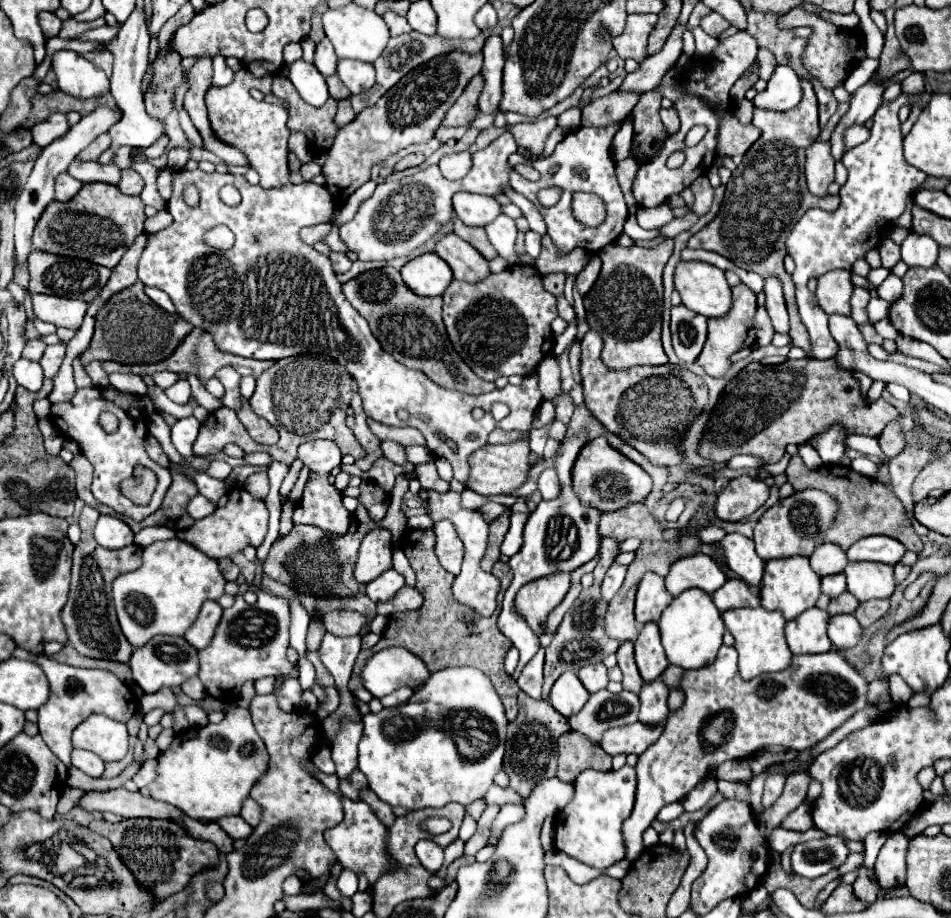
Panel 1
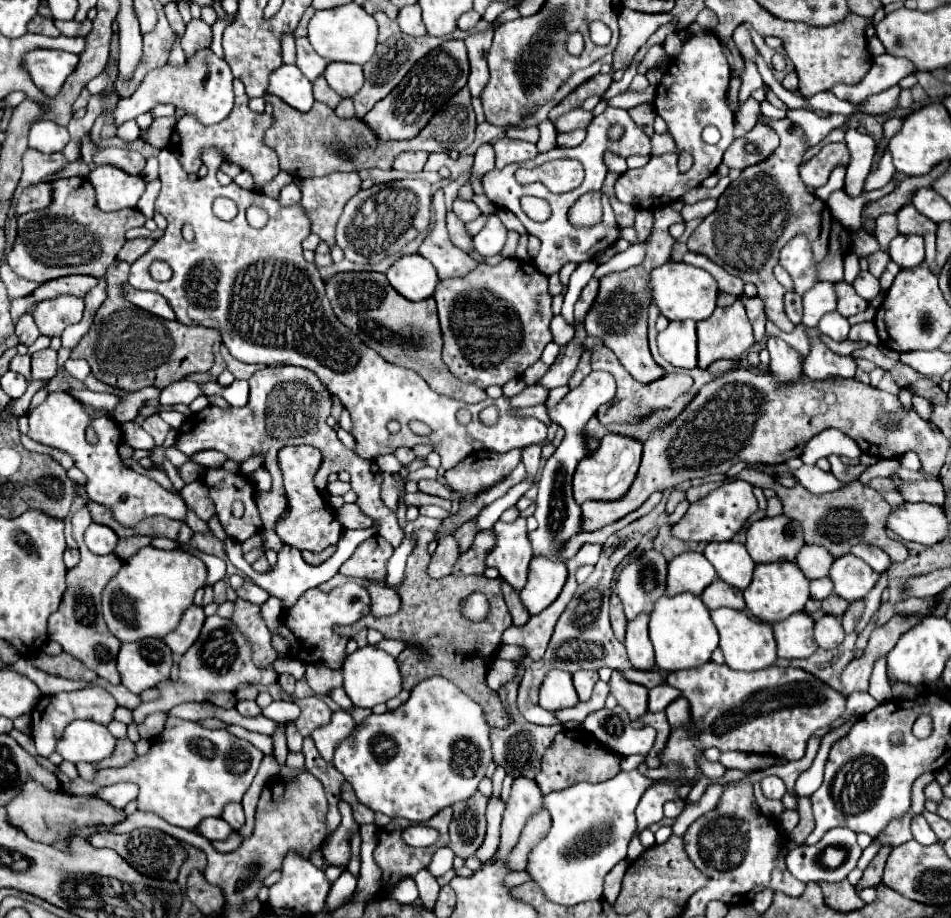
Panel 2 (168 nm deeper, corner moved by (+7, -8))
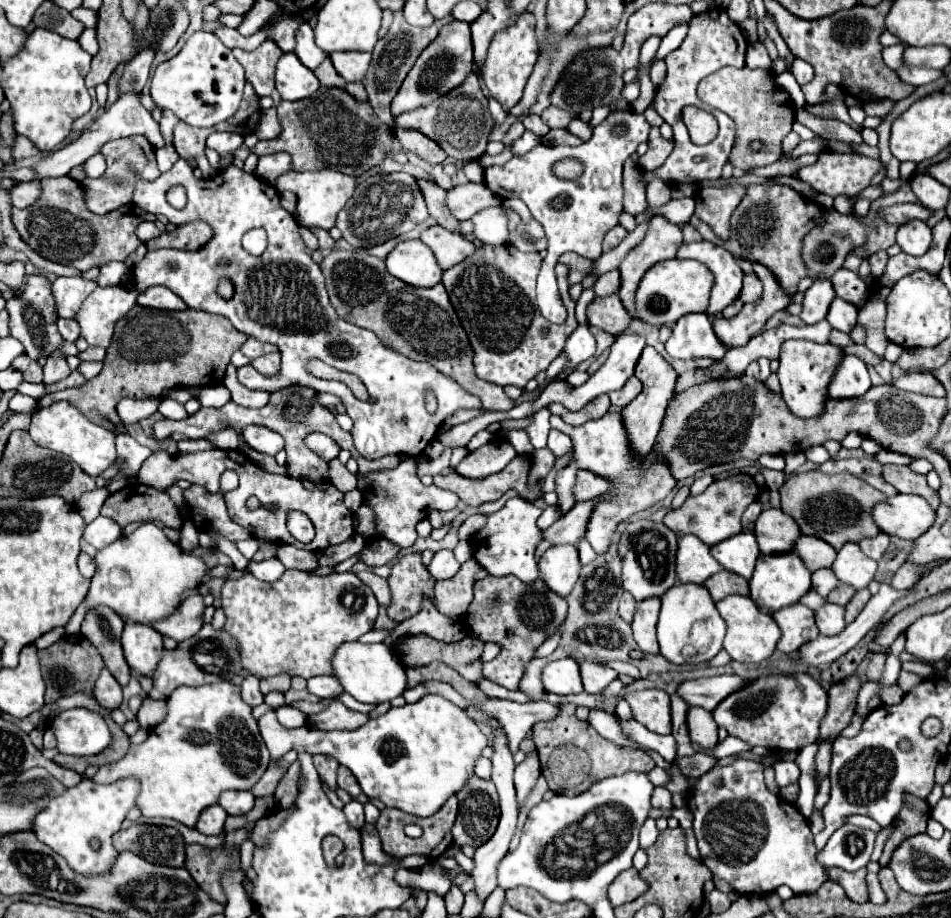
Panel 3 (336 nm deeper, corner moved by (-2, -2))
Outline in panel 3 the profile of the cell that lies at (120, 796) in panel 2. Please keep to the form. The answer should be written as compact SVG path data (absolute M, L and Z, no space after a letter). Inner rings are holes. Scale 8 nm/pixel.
M84 779L76 787L64 789L64 793L52 797L48 807L36 815L32 831L36 833L38 841L64 857L70 869L74 869L76 873L84 877L110 873L114 861L118 859L118 851L112 847L112 835L120 831L126 813L134 807L138 787L140 785L136 779L122 779L114 785L98 785L90 779ZM92 837L98 837L102 841L100 851L94 851L90 847Z

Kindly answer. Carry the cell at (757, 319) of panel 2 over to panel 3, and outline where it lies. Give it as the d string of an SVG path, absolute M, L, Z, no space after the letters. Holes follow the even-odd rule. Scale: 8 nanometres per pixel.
M744 273L744 287L740 293L742 303L754 303L754 301L760 301L760 297L762 297L760 279L756 277L756 273Z

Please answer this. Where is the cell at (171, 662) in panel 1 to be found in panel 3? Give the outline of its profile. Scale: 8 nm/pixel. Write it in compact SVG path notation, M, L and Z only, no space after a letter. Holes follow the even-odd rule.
M130 621L122 633L122 649L128 665L134 671L152 675L164 651L162 635L158 635L152 625L138 625Z

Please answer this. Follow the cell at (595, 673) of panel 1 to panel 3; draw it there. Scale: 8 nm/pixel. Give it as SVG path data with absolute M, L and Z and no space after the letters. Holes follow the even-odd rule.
M594 661L580 663L580 675L582 675L586 693L600 693L606 689L606 685L610 685L610 681L614 681L618 677L618 673L614 669L606 667L602 663L594 663Z

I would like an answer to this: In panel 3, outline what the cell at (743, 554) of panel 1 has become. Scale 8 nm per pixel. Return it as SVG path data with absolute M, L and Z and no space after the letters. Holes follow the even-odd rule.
M744 531L744 533L738 533L734 537L724 539L718 545L714 545L710 549L710 553L724 569L750 579L756 559L760 555L760 549L758 549L756 537L752 533Z

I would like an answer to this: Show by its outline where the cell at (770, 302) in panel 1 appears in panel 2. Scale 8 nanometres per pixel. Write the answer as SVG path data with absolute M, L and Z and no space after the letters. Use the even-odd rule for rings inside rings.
M769 337L767 341L767 351L771 353L771 363L769 371L779 379L779 381L795 381L803 375L801 361L803 357L797 355L783 339L779 337Z

